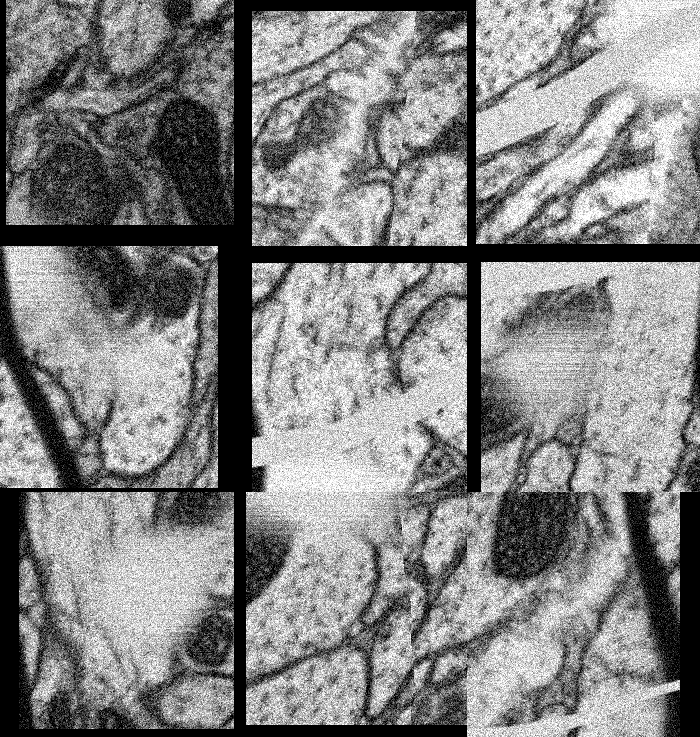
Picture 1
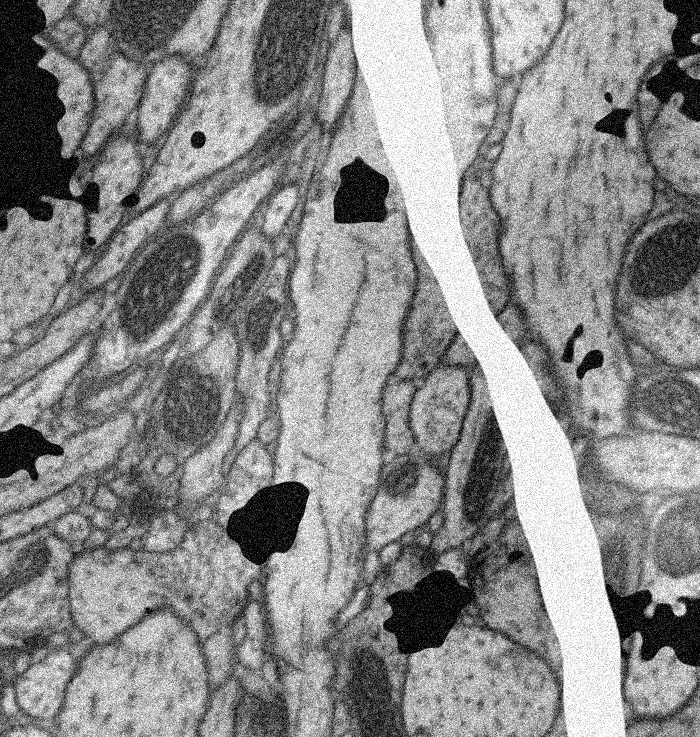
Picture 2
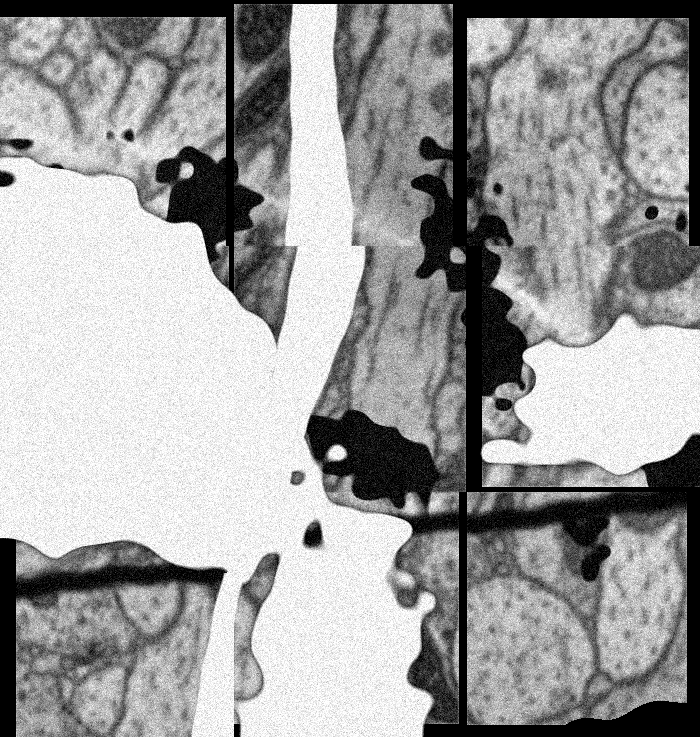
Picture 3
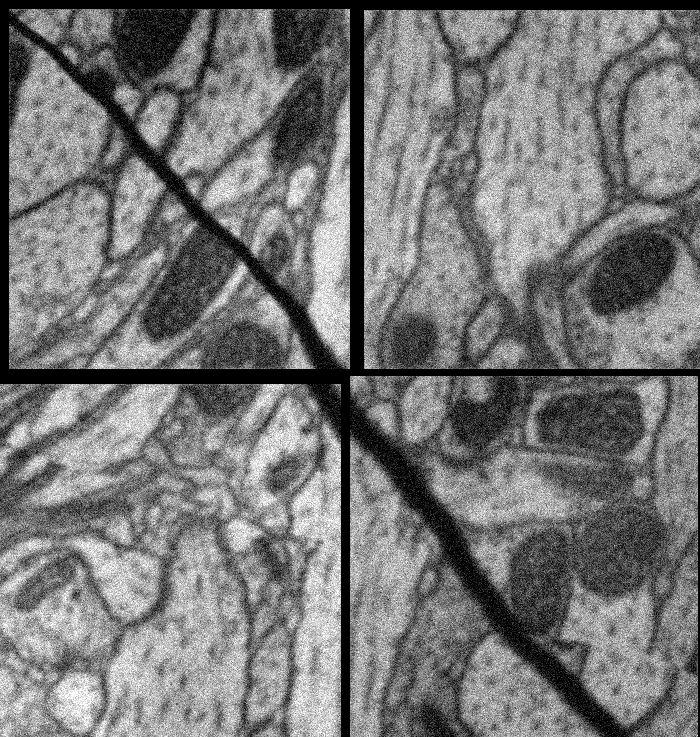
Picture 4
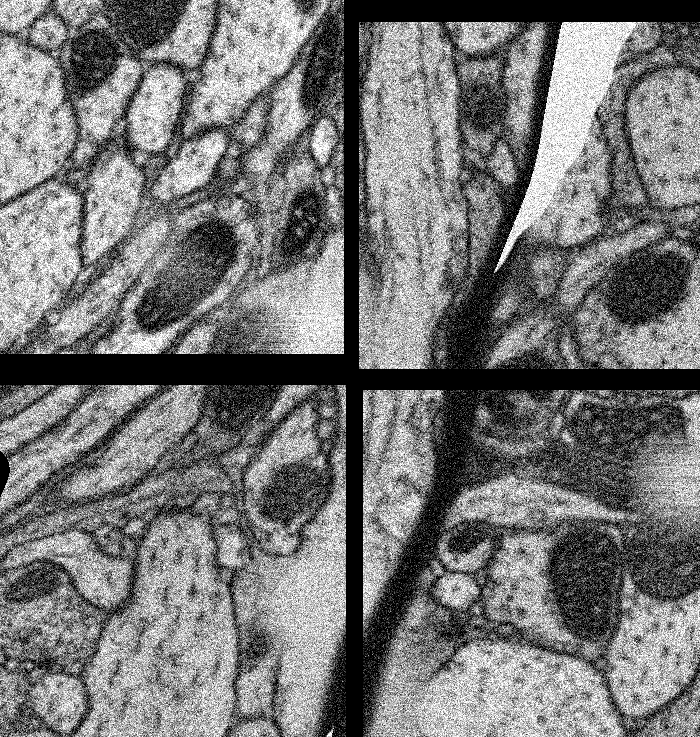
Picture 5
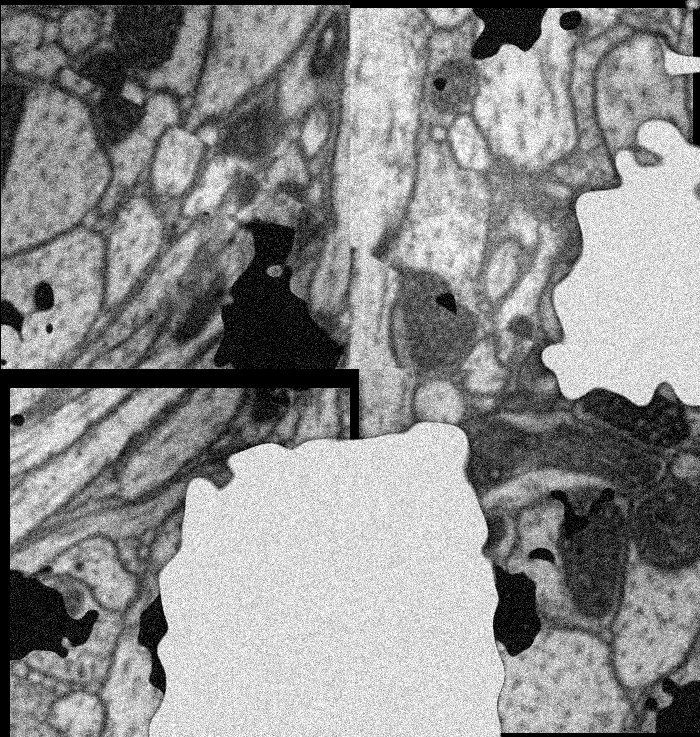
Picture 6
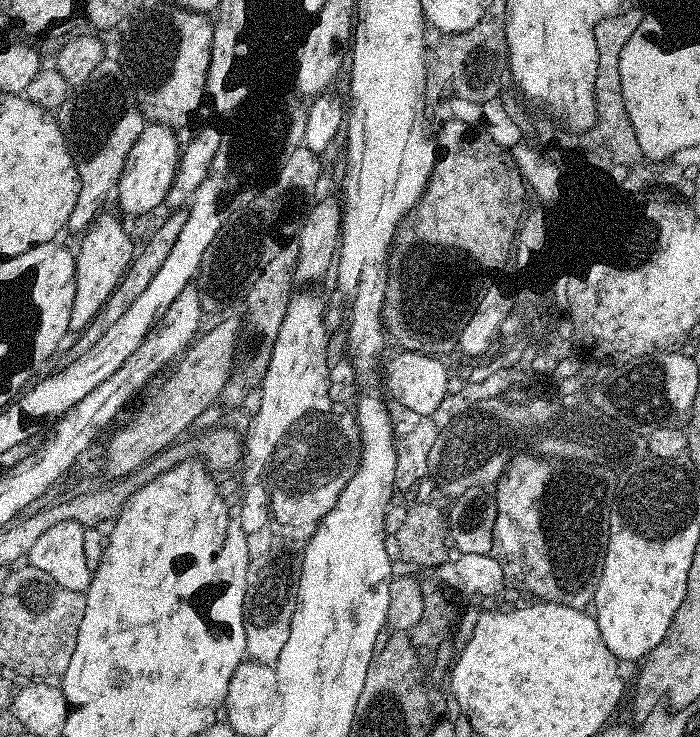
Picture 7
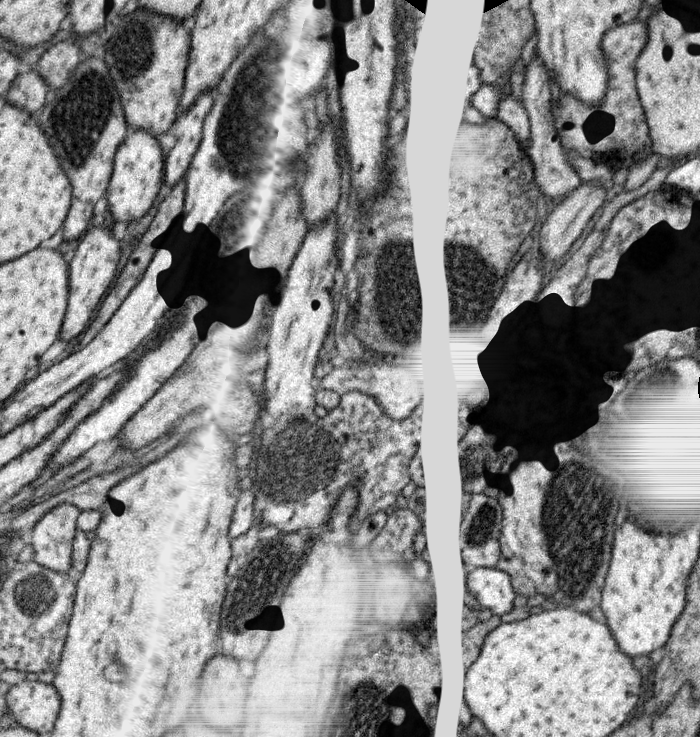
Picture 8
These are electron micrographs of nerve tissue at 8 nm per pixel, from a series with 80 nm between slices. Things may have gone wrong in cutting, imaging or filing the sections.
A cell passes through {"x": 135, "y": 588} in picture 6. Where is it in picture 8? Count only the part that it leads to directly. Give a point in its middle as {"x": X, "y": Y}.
{"x": 53, "y": 542}

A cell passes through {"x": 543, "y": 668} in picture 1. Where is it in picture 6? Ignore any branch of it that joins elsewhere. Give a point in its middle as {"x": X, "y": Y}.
{"x": 315, "y": 127}

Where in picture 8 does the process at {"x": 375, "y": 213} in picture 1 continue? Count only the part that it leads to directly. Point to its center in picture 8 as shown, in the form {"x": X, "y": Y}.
{"x": 36, "y": 705}

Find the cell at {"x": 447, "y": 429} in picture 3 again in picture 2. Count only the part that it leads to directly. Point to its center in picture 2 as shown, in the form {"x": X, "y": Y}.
{"x": 396, "y": 398}

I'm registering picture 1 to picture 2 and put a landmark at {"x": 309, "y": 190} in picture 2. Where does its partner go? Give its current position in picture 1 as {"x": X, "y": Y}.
{"x": 585, "y": 631}

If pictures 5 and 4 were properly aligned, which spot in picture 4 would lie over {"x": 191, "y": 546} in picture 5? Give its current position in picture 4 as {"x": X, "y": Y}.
{"x": 211, "y": 538}

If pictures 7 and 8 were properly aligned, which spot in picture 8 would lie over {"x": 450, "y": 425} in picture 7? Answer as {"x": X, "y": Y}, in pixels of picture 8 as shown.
{"x": 463, "y": 432}

